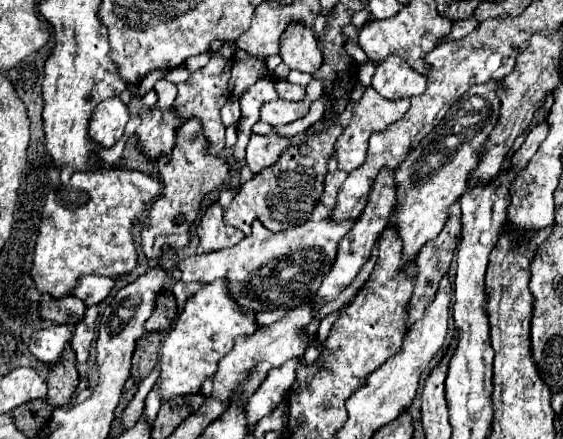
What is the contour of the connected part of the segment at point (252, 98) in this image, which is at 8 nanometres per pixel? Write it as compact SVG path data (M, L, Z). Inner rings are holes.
M259 78L239 98L239 102L241 102L241 118L239 118L237 144L235 144L235 150L233 150L233 158L237 162L237 168L245 166L245 146L249 142L249 136L251 136L251 126L259 120L259 108L265 102L271 102L271 100L277 100L277 98L279 98L279 94L275 90L273 78Z

